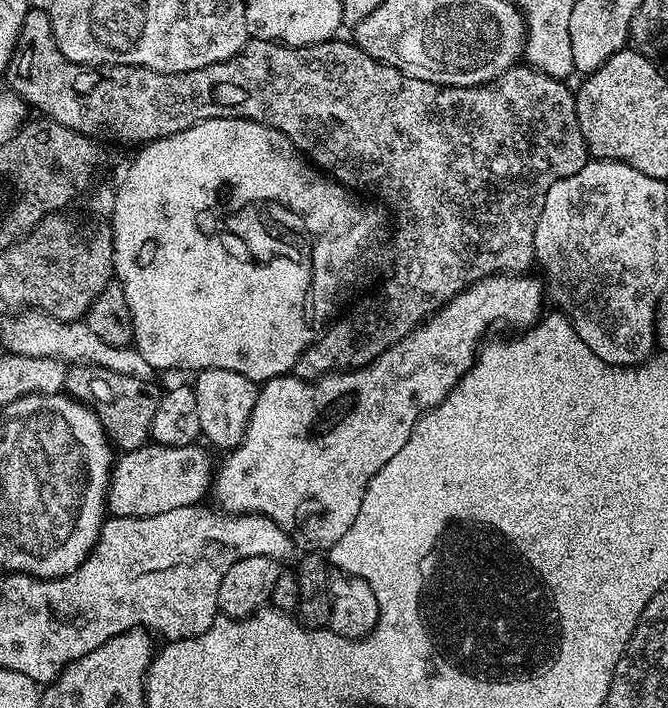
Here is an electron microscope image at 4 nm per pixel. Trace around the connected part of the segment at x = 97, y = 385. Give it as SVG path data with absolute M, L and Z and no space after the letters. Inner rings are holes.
M78 364L68 368L64 392L93 409L101 426L108 433L109 441L121 453L126 453L149 443L154 410L158 410L162 395L161 389L156 389L154 385L152 380L134 378L130 374L114 374L114 370L102 370L102 366Z

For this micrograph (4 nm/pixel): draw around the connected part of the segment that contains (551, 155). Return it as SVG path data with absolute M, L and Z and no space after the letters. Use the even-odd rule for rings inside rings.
M29 7L26 18L22 18L22 30L18 34L18 42L12 51L6 73L7 87L17 96L21 96L25 104L33 109L41 108L44 111L41 113L47 119L56 120L62 126L80 132L83 136L96 138L99 137L99 132L105 132L112 140L120 136L120 140L124 144L143 146L149 144L151 140L157 140L170 134L178 134L203 120L217 120L231 116L236 120L253 120L286 134L292 145L315 167L323 170L345 188L355 190L357 193L369 192L370 195L377 196L377 198L372 198L375 198L387 209L390 213L391 223L394 225L396 261L392 264L392 277L385 282L384 289L373 300L358 305L349 316L342 317L343 315L341 315L339 318L333 319L328 327L321 332L319 340L315 344L311 344L296 360L295 376L309 382L315 382L320 377L327 376L329 372L361 368L374 358L378 358L390 346L394 346L402 338L406 338L406 334L410 334L413 328L424 323L443 304L449 304L453 296L466 290L471 284L478 283L482 278L497 274L527 273L531 269L528 267L533 267L536 258L534 234L538 230L538 218L542 214L542 206L546 202L546 194L550 190L550 186L554 186L554 182L558 182L562 178L570 178L570 174L578 174L578 170L582 170L582 166L590 159L588 147L582 138L582 126L578 126L576 97L573 89L571 87L568 89L564 85L567 83L563 79L548 76L544 72L537 72L535 68L517 66L497 76L496 79L488 81L487 84L476 84L473 88L455 88L449 84L435 84L418 78L410 78L382 62L370 58L370 54L363 52L355 42L340 39L333 38L324 40L320 44L307 44L295 48L289 44L277 44L274 40L252 38L237 56L232 56L220 64L211 64L202 70L166 74L129 64L101 64L97 66L70 62L56 49L56 39L54 38L54 30L50 26L50 18L46 18L46 14L42 10Z

